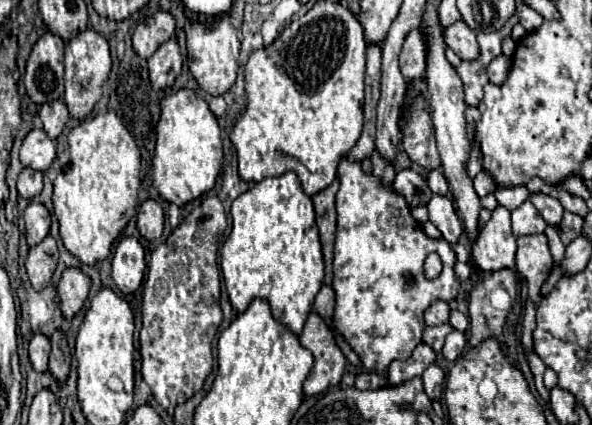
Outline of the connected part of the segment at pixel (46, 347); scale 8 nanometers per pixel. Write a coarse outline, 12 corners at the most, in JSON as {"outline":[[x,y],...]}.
{"outline":[[37,333],[29,343],[29,359],[37,373],[47,371],[51,343]]}

